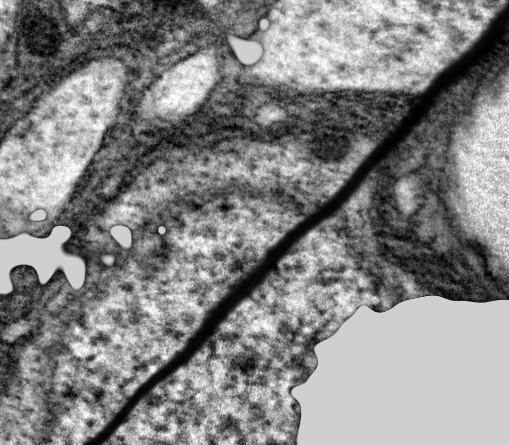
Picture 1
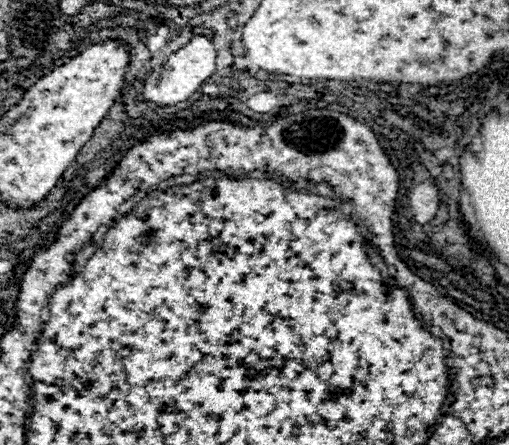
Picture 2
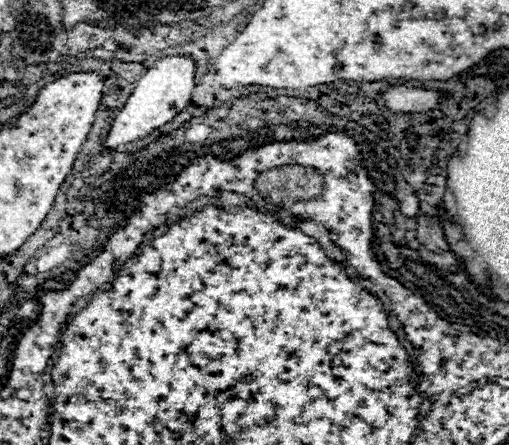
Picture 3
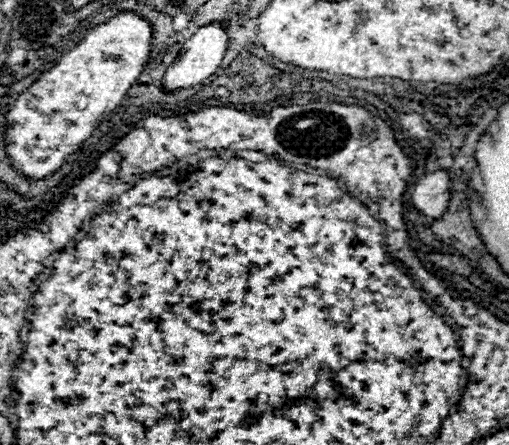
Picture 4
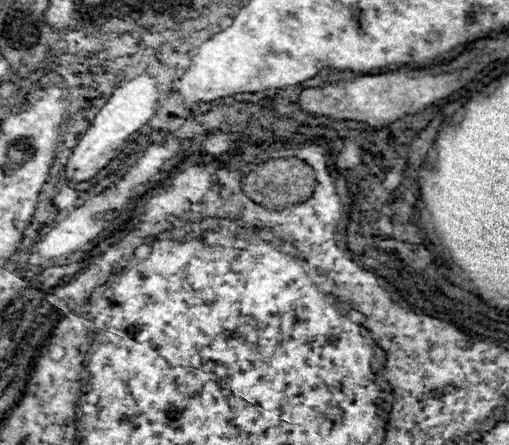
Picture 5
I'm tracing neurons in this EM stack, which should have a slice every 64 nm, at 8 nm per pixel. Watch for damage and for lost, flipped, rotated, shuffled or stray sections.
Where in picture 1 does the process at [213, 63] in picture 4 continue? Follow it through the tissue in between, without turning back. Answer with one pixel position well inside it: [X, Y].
[181, 91]

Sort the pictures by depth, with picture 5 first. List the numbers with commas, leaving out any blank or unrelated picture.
5, 3, 1, 2, 4

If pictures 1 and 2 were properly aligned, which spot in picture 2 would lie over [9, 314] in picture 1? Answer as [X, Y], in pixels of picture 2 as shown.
[0, 305]

